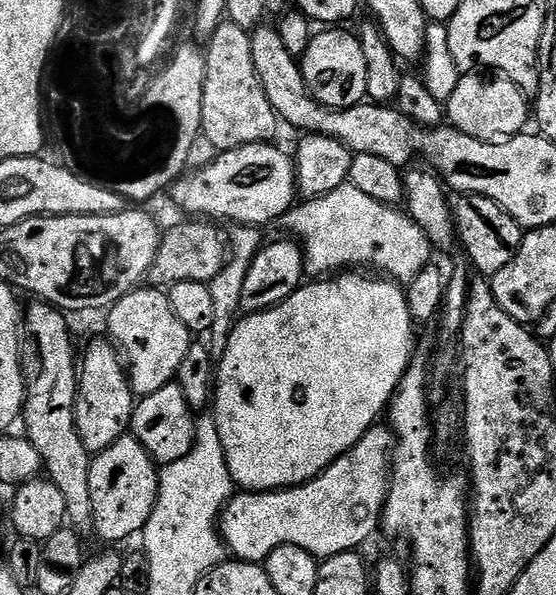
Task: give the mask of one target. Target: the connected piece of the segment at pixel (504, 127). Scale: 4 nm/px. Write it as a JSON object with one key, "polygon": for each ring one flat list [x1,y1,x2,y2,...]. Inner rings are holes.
{"polygon":[[471,69,460,74,453,97,445,100,446,122,469,137,477,137,486,143,494,143,518,135,529,123,529,99,523,90,507,75,480,73],[483,74,483,75,478,75]]}

